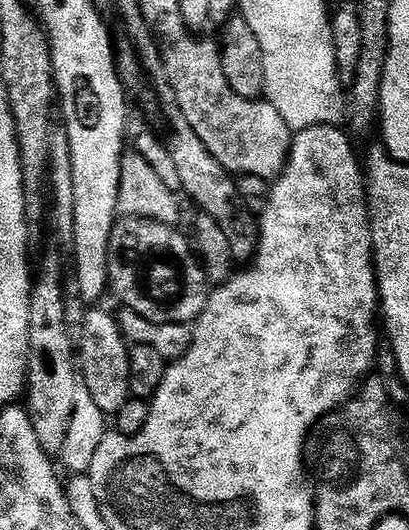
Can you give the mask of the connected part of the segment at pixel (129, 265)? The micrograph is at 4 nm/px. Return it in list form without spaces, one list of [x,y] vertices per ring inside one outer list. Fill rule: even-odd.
[[[126,218],[125,220],[119,221],[117,223],[117,225],[115,225],[114,231],[112,232],[112,236],[110,237],[110,247],[108,248],[108,256],[110,257],[110,259],[108,260],[108,272],[110,273],[110,286],[112,287],[113,293],[114,293],[114,290],[115,290],[116,293],[118,293],[118,298],[119,298],[120,301],[122,301],[121,305],[123,307],[125,307],[125,309],[131,310],[132,312],[136,312],[140,316],[144,316],[144,320],[148,320],[149,322],[155,322],[156,324],[172,324],[173,322],[181,322],[183,324],[193,324],[193,323],[197,322],[198,317],[200,317],[201,314],[204,312],[204,308],[208,304],[208,300],[210,299],[210,296],[211,296],[211,293],[212,293],[212,286],[211,286],[211,283],[207,279],[206,271],[203,270],[202,263],[196,257],[195,251],[192,249],[191,243],[188,241],[188,238],[187,238],[188,243],[186,243],[185,236],[182,235],[180,231],[173,230],[173,228],[170,227],[170,226],[173,226],[173,225],[167,224],[165,221],[162,221],[162,220],[151,220],[149,218]],[[166,250],[174,250],[175,260],[178,261],[178,262],[182,262],[182,291],[179,292],[178,299],[176,299],[175,302],[174,302],[174,258]]]

